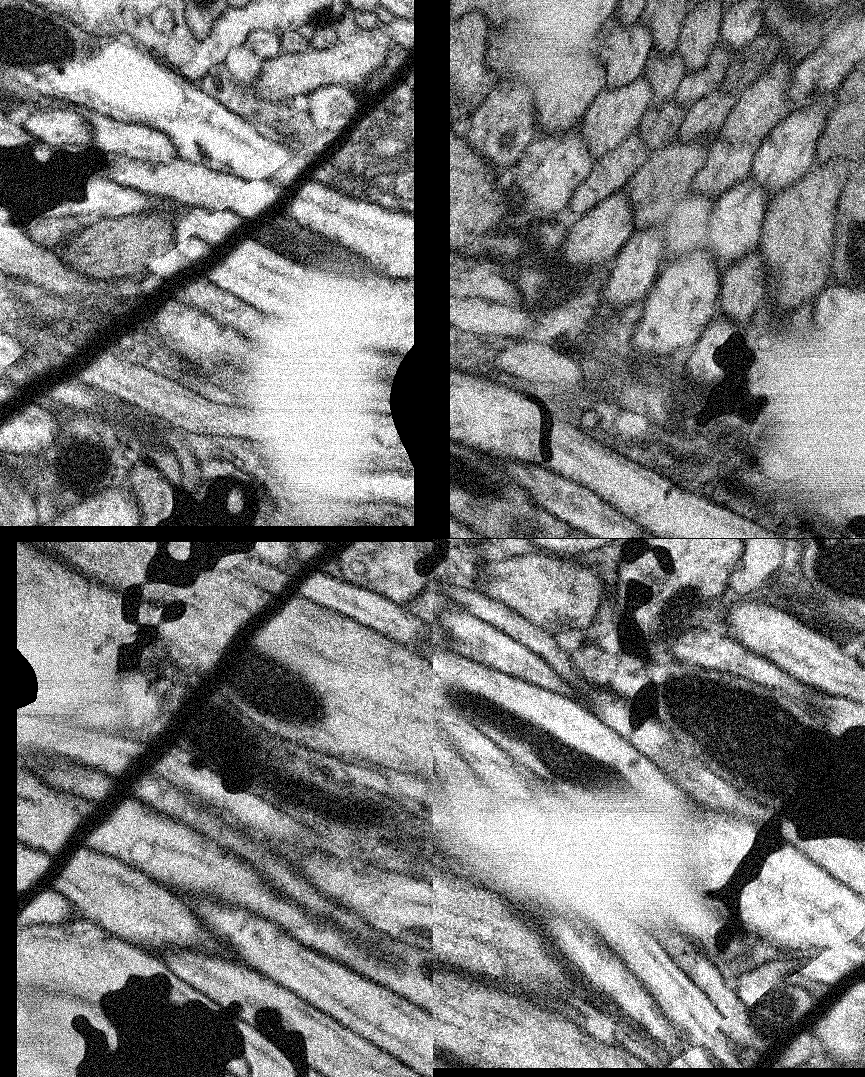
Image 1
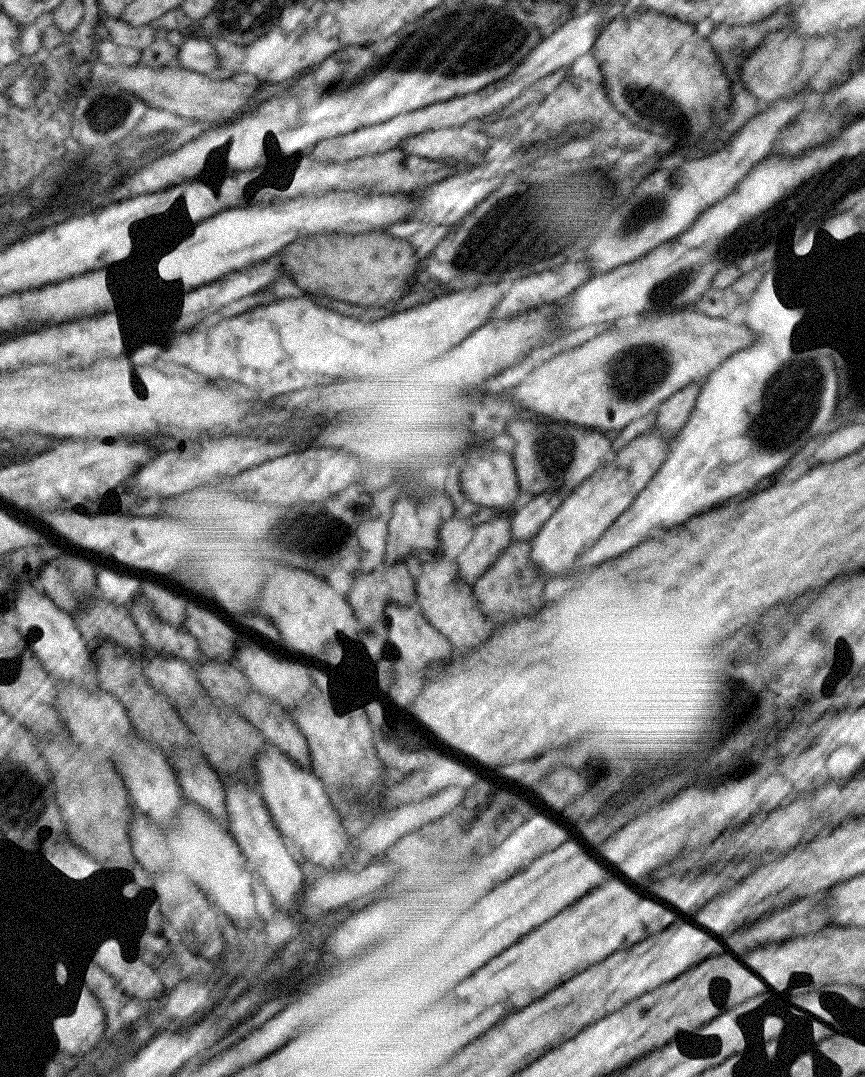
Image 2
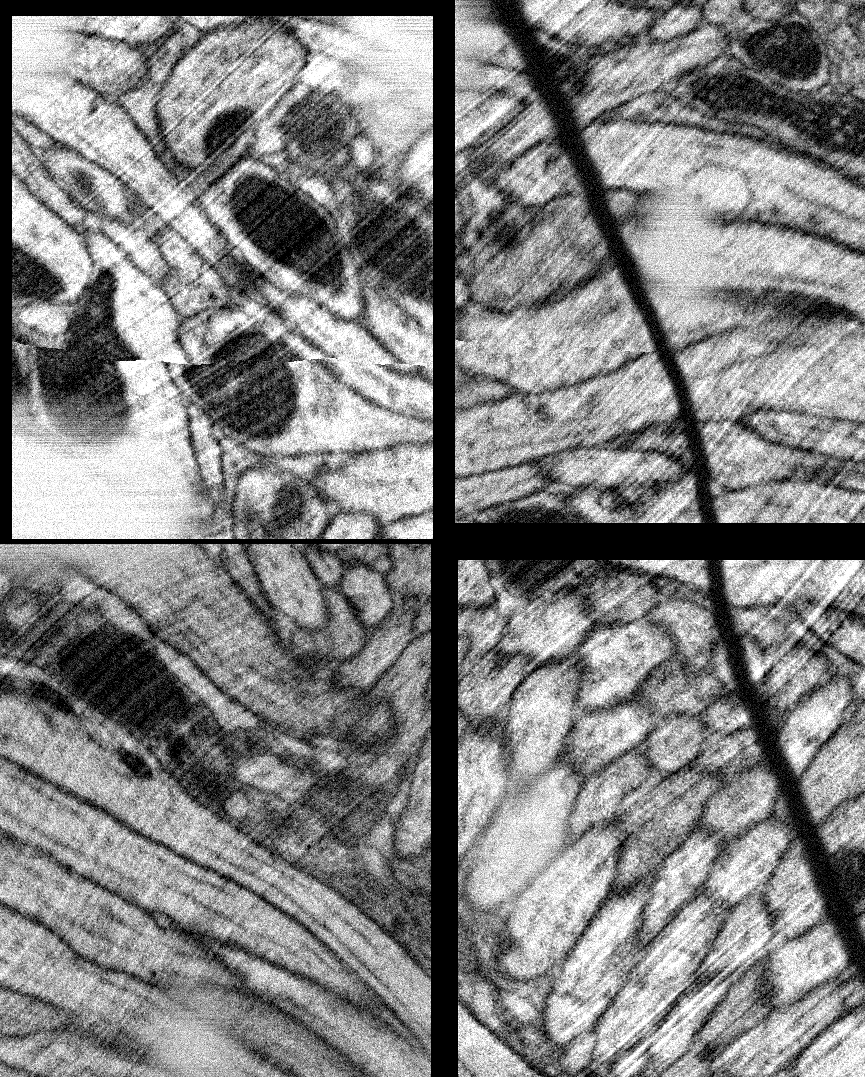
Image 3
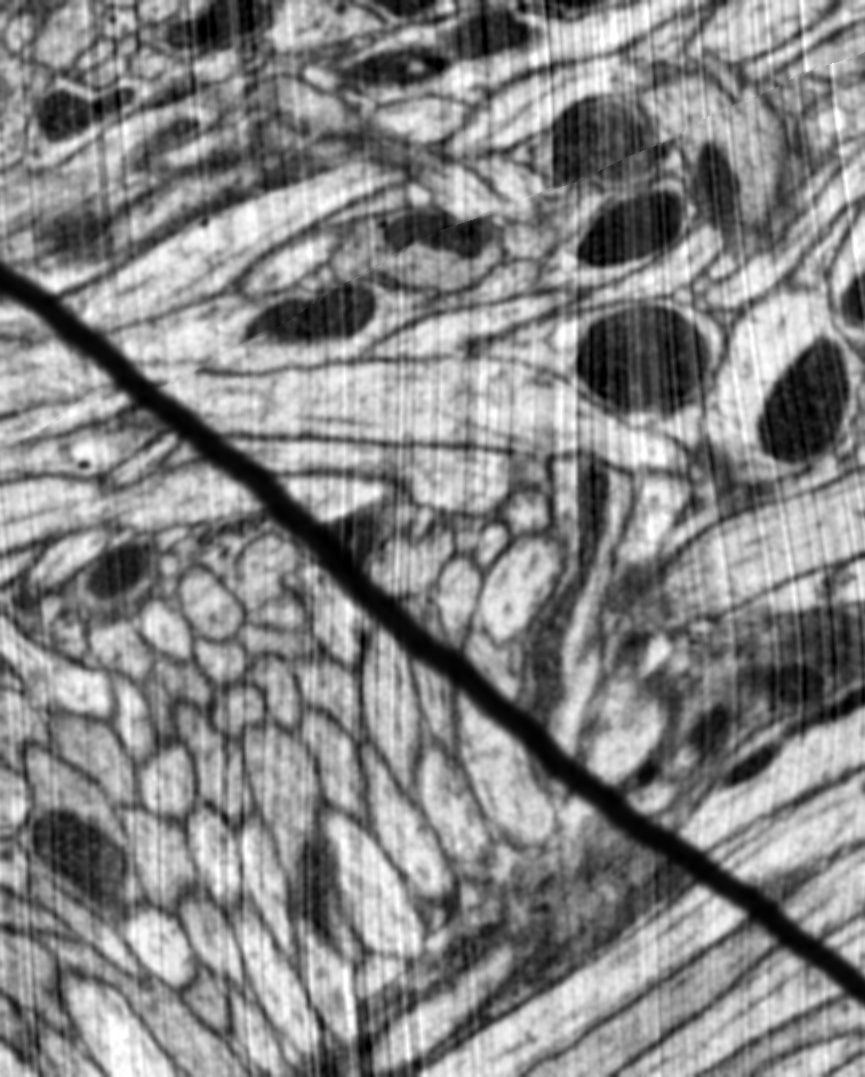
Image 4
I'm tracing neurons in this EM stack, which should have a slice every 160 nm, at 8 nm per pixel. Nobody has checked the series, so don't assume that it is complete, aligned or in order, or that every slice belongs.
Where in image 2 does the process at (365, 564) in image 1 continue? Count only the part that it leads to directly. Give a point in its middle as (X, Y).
(448, 603)

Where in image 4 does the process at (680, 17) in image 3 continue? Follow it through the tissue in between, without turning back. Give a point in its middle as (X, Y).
(216, 66)

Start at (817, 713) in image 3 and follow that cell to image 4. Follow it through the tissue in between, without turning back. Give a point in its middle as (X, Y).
(130, 716)

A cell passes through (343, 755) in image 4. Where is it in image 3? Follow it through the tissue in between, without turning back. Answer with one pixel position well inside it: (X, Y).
(602, 793)

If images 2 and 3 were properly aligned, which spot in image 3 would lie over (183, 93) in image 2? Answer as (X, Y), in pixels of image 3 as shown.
(712, 48)

